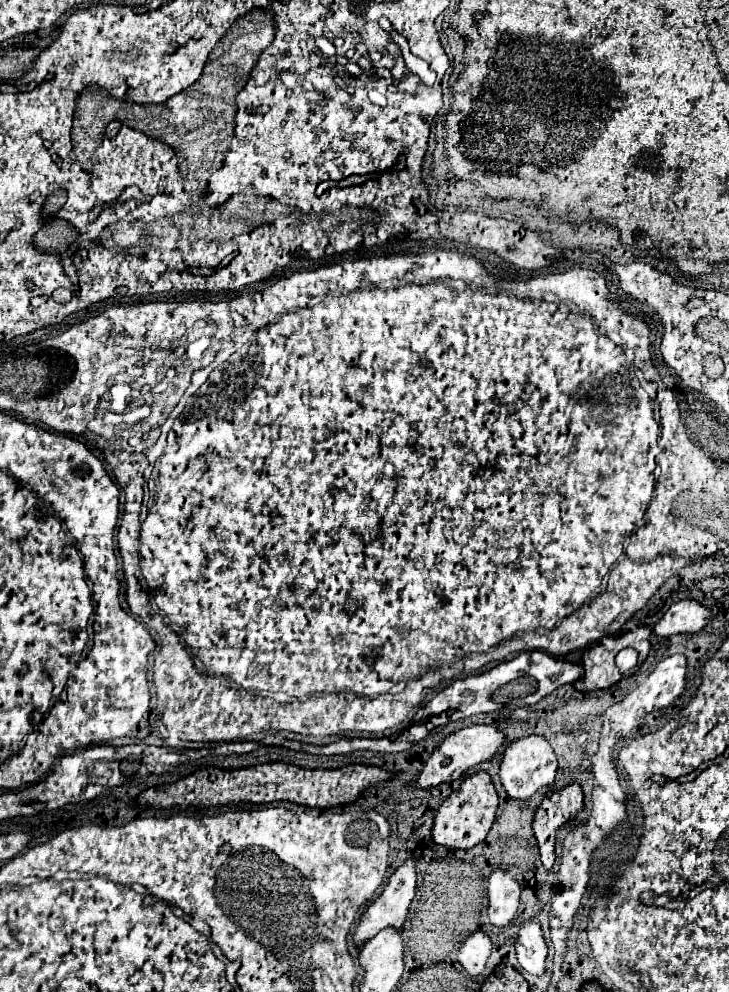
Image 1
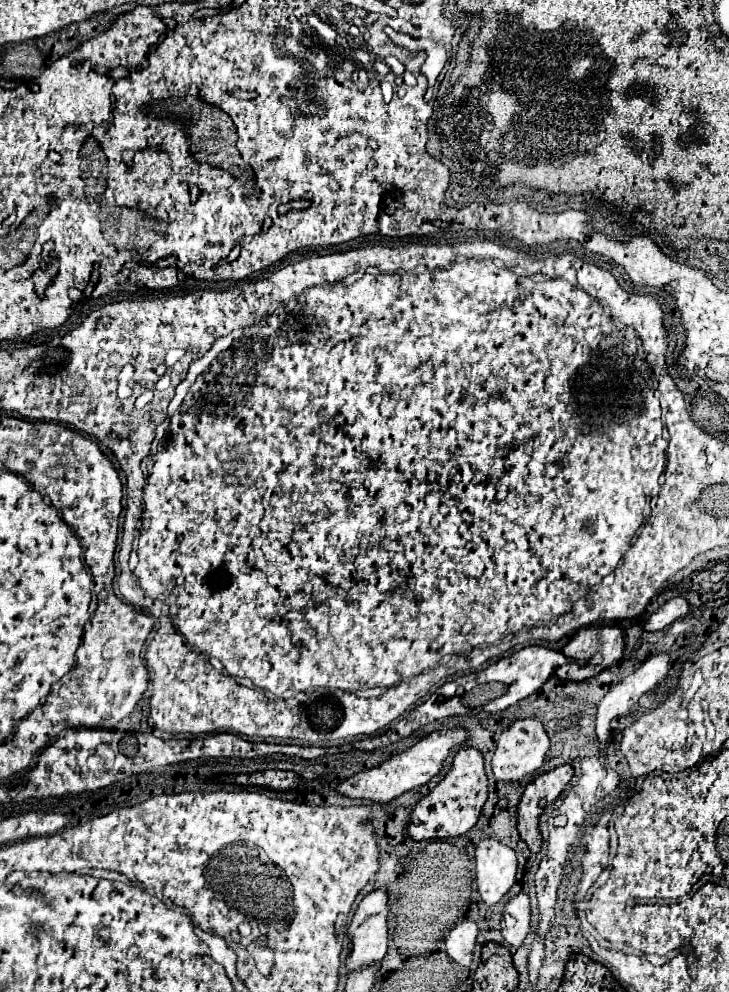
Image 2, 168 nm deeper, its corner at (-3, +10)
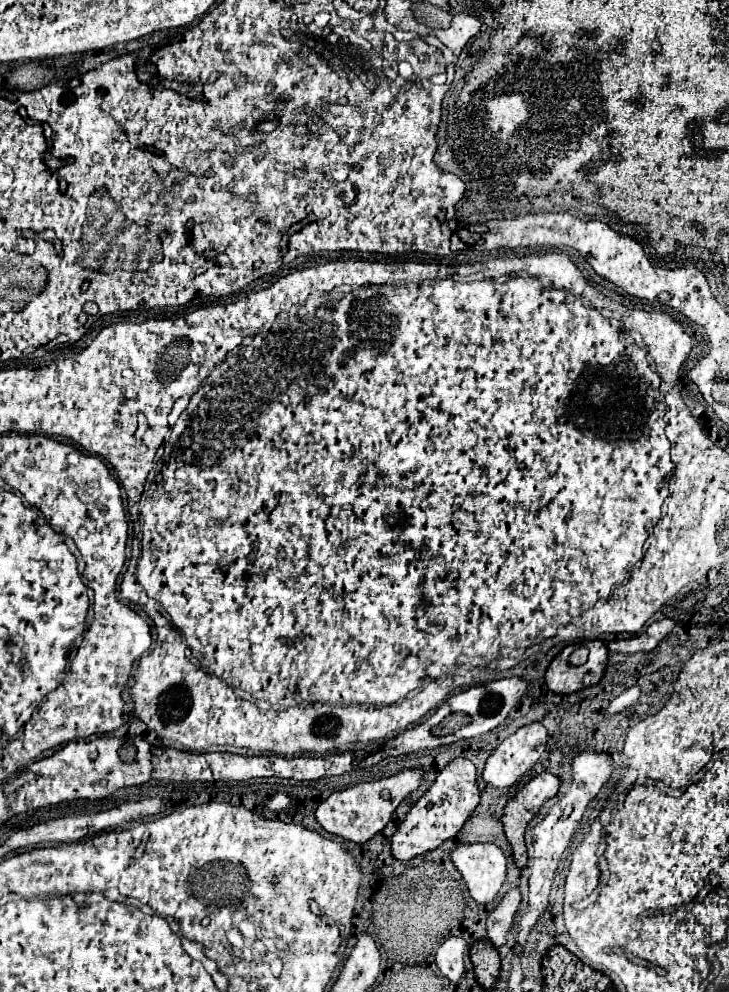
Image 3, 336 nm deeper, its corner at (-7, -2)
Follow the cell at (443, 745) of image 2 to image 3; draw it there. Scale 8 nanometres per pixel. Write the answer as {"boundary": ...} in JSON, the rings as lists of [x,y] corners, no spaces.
{"boundary":[[[407,768],[407,770],[401,770],[399,774],[383,778],[383,780],[361,782],[347,790],[333,792],[325,802],[319,804],[319,808],[315,810],[315,816],[317,816],[319,824],[323,826],[323,830],[327,830],[331,834],[339,834],[357,844],[363,844],[369,838],[373,838],[379,830],[385,828],[385,824],[391,820],[397,806],[423,784],[423,778],[425,778],[423,770]]]}

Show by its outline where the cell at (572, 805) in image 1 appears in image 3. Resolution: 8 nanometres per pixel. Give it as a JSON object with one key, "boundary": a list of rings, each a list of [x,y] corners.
{"boundary":[[[543,772],[527,782],[515,798],[511,798],[505,806],[503,814],[503,828],[507,840],[513,848],[515,864],[525,868],[527,864],[527,846],[525,846],[525,828],[527,824],[539,814],[539,808],[553,796],[557,796],[561,788],[561,778],[553,776],[551,772]]]}

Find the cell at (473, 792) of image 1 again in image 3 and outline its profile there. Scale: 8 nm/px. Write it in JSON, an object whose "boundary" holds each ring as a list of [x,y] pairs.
{"boundary":[[[455,758],[449,762],[437,776],[435,784],[427,790],[427,794],[409,810],[401,826],[397,828],[391,850],[397,860],[409,860],[413,856],[425,854],[429,850],[439,848],[445,840],[455,838],[463,824],[471,818],[475,808],[481,802],[481,792],[477,788],[477,768],[467,758]]]}

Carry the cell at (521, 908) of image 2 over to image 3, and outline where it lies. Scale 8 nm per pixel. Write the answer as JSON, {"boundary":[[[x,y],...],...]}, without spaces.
{"boundary":[[[511,890],[489,912],[487,932],[489,932],[489,940],[495,946],[503,946],[507,942],[507,936],[509,936],[513,924],[515,924],[515,916],[519,914],[519,908],[521,908],[521,892],[519,890]]]}

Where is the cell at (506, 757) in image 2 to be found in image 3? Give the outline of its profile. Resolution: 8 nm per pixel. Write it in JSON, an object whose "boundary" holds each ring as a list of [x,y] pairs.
{"boundary":[[[533,722],[519,728],[513,736],[505,738],[489,756],[483,770],[483,780],[495,788],[513,786],[537,764],[545,752],[545,744],[547,730],[543,724]]]}

